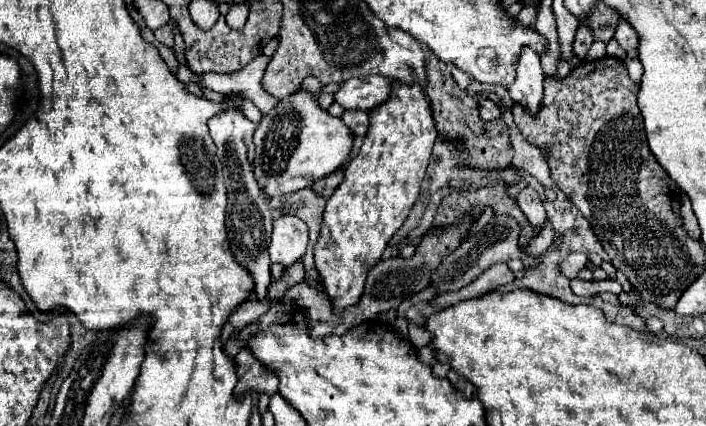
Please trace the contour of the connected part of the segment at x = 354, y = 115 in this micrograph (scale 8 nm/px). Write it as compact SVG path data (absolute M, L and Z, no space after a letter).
M346 110L342 120L346 122L346 126L350 126L354 136L364 136L368 132L368 126L370 126L368 110Z

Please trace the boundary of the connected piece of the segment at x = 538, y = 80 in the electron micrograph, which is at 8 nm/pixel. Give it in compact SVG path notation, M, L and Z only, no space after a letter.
M522 50L522 58L518 60L516 80L508 86L510 96L516 104L524 106L528 114L536 116L542 102L544 92L544 72L540 68L540 58L532 50Z

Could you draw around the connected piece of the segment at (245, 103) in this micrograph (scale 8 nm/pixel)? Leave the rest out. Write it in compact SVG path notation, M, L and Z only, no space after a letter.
M244 98L242 102L240 102L240 110L246 114L246 118L248 120L252 120L252 122L260 122L262 120L262 114L258 112L258 108L248 100L248 98Z

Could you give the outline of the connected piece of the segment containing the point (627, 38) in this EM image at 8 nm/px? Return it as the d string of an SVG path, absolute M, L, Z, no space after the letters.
M620 20L620 22L618 22L618 30L616 30L616 36L614 36L614 38L618 40L618 44L620 44L626 52L630 52L630 50L634 50L634 48L638 46L638 34L636 34L636 30L632 30L632 28L628 26L626 20Z

